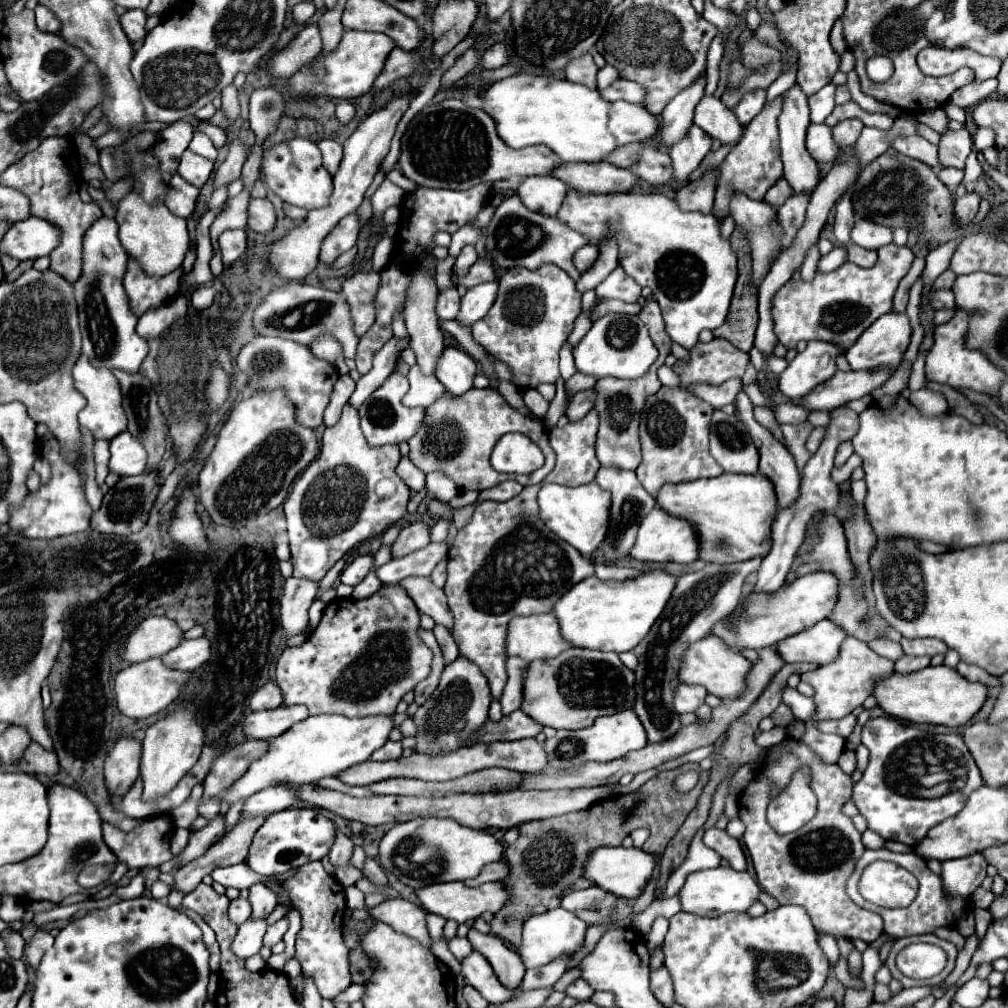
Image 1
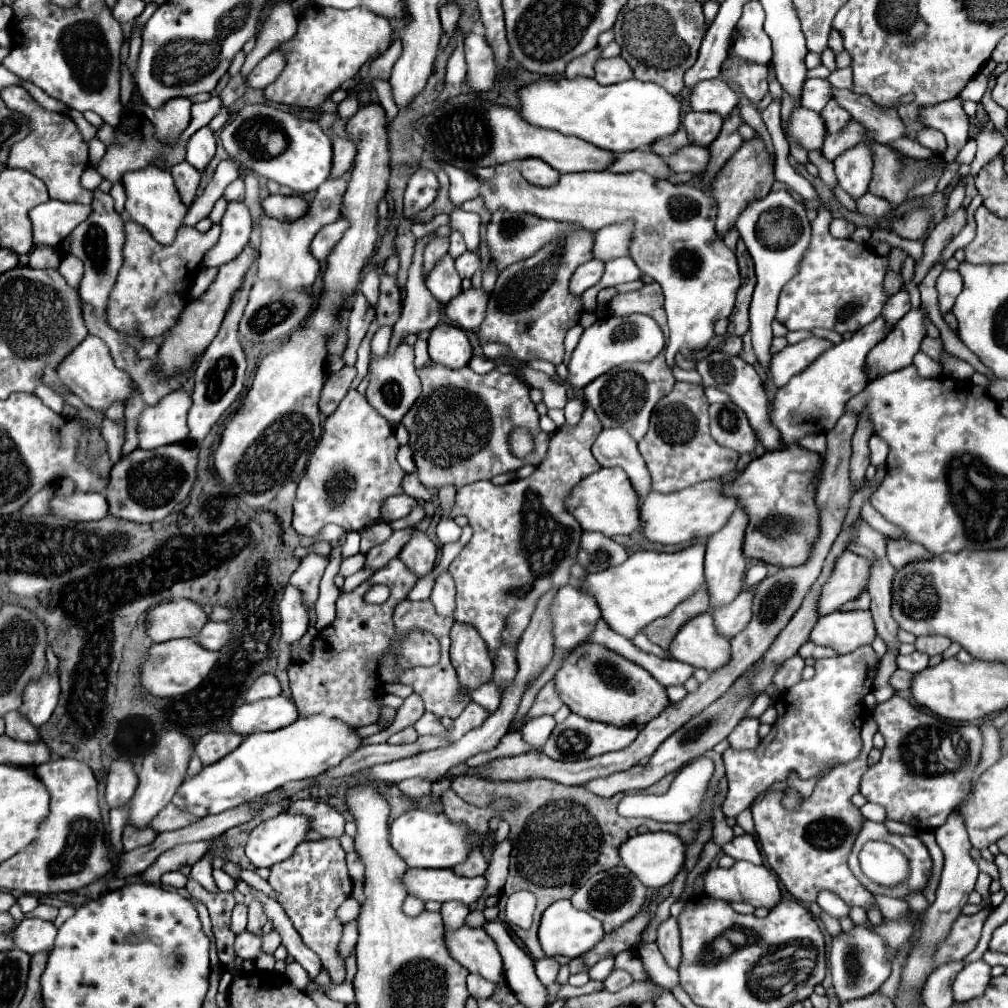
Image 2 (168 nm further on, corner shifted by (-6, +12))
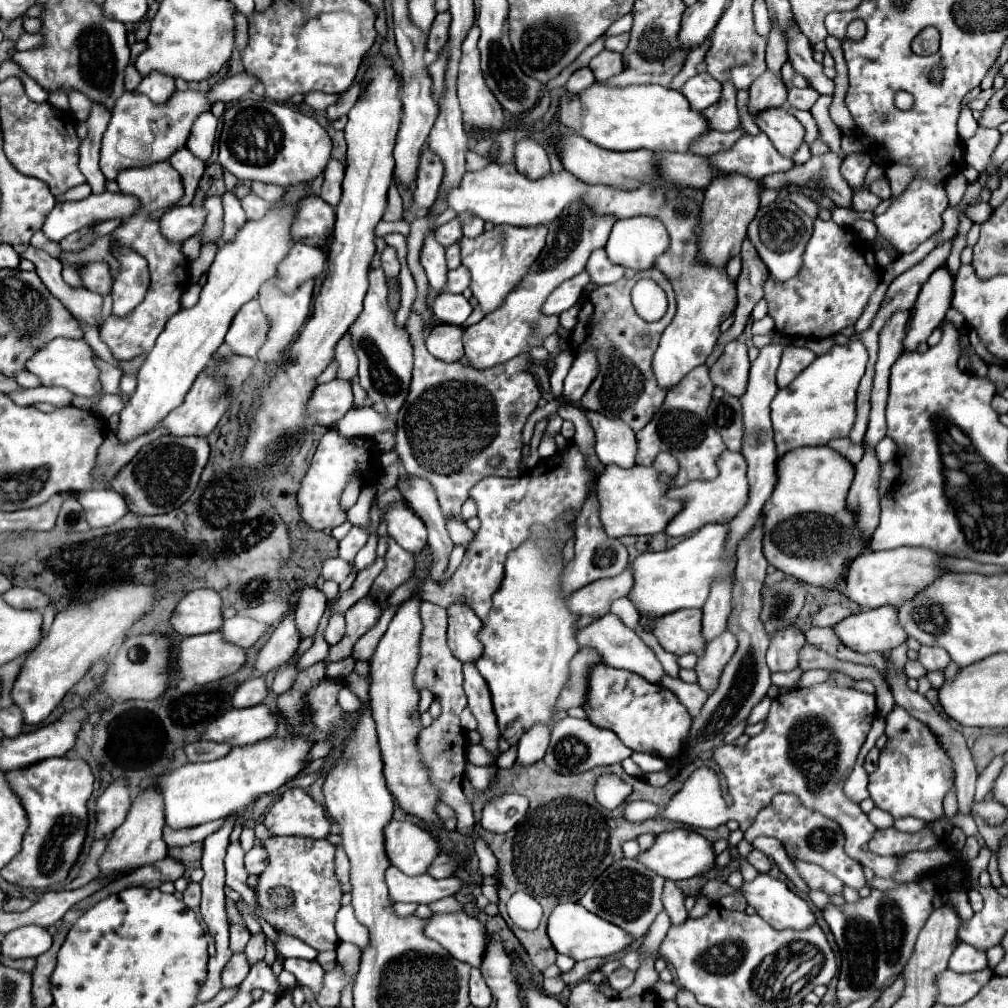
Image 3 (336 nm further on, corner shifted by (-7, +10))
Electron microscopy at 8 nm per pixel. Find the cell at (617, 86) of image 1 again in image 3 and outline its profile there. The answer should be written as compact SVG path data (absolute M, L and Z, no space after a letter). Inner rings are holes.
M603 49L599 55L595 55L591 59L589 67L591 67L597 81L605 81L605 79L617 75L619 71L623 71L623 59L621 59L619 53Z

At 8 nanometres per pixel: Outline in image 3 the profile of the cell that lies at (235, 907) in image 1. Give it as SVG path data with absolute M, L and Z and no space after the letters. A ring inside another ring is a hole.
M231 925L231 945L229 945L229 949L233 953L243 953L249 937L251 937L251 933L245 925Z

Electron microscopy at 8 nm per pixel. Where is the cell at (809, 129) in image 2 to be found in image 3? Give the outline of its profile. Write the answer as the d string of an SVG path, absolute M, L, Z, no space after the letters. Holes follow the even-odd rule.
M783 107L763 109L755 113L755 123L763 133L767 133L767 137L781 155L793 157L793 153L803 143L803 135L805 135L803 125Z

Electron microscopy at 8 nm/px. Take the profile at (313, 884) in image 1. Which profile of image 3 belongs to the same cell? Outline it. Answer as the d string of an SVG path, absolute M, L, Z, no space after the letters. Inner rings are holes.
M285 835L285 837L269 837L263 841L263 849L267 851L267 867L259 875L259 883L255 887L257 907L255 913L265 919L275 931L285 931L285 935L297 937L303 943L311 945L317 951L333 951L339 945L339 937L335 933L335 915L341 909L341 887L335 877L335 845L325 839Z

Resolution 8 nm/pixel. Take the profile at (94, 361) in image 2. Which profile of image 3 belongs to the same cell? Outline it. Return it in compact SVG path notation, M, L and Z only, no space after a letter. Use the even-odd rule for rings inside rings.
M57 337L43 345L41 349L35 351L35 355L25 363L27 371L39 377L41 385L45 387L65 387L73 395L83 395L83 397L93 397L99 393L99 369L93 361L93 349L85 343L85 339L65 339Z

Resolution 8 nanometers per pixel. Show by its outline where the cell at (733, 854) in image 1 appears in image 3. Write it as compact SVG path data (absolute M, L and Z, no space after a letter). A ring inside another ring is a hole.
M753 851L753 853L749 855L749 863L751 863L759 873L769 873L769 869L773 867L773 861L771 861L767 855L763 855L761 851Z

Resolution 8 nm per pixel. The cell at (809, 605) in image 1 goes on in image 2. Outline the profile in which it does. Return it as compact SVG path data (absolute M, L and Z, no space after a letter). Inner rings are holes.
M844 551L834 565L834 571L826 579L820 589L818 599L818 613L828 615L838 611L846 601L860 595L860 591L868 585L870 577L870 563L856 553Z

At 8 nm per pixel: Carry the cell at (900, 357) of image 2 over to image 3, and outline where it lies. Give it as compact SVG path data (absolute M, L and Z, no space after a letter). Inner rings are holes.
M947 265L935 269L923 285L915 307L911 309L905 349L915 351L921 341L927 341L931 331L941 325L953 299L953 277Z

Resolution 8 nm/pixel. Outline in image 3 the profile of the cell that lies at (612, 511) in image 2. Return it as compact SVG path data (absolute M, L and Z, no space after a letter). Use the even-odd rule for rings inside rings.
M659 453L657 459L649 467L633 465L629 469L607 465L605 473L599 479L599 503L601 503L601 521L605 525L607 535L611 537L623 537L623 535L653 535L665 531L667 523L673 515L677 515L683 509L683 503L679 499L667 497L667 483L661 479L663 473L667 477L675 477L679 471L679 463L669 453Z

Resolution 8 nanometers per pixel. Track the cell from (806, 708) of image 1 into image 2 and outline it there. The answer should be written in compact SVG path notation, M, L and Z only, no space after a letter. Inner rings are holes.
M790 657L788 661L782 663L778 673L774 675L774 685L780 691L788 691L792 685L802 681L802 669L804 669L804 659L802 657Z

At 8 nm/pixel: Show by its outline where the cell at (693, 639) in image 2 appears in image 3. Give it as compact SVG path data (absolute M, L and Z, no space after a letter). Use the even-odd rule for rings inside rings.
M679 609L671 615L663 615L655 621L653 635L659 645L675 655L695 651L703 655L705 643L701 635L701 609Z

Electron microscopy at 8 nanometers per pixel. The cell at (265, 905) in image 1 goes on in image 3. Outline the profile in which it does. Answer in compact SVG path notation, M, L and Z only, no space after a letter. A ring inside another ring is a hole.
M253 935L253 937L249 939L249 943L247 943L245 955L247 955L249 965L263 961L263 957L265 957L265 939L259 937L259 935Z

